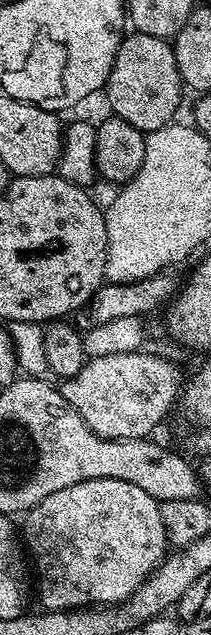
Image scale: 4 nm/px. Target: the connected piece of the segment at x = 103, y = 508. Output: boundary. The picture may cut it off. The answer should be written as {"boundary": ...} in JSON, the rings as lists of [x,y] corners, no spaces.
{"boundary":[[[100,478],[71,484],[71,488],[62,488],[39,500],[39,504],[24,515],[23,521],[23,546],[35,571],[35,594],[41,597],[45,605],[42,607],[49,612],[118,605],[129,599],[157,571],[167,553],[161,503],[147,496],[147,492],[136,484],[127,484],[127,480]]]}

